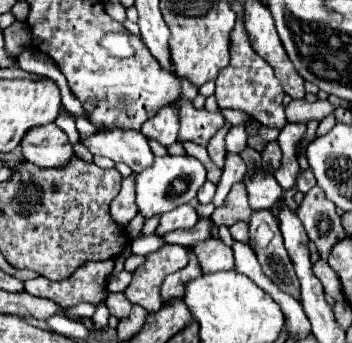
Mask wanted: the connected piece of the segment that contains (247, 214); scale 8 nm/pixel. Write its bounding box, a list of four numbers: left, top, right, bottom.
[211,182,251,226]

